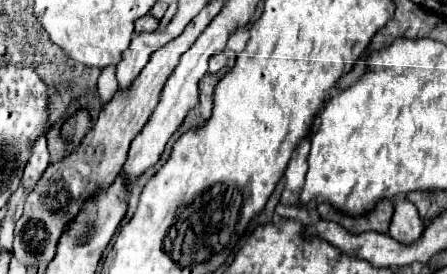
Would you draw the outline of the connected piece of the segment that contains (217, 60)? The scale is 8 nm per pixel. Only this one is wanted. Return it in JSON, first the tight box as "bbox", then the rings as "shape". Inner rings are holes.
{"bbox":[209,50,237,72],"shape":[[[223,50],[221,54],[217,54],[217,56],[213,56],[213,58],[209,60],[209,70],[211,70],[211,72],[217,72],[217,70],[221,70],[221,68],[233,68],[235,58],[237,58],[237,56],[235,56],[231,50]]]}

